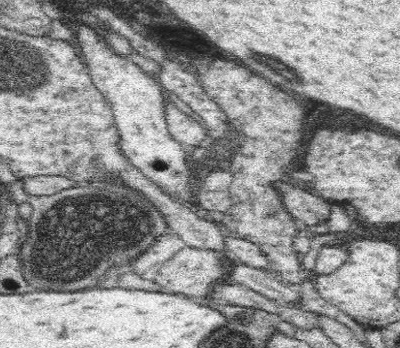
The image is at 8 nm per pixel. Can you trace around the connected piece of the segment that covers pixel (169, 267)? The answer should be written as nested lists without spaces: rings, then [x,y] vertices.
[[[186,245],[180,247],[178,252],[175,252],[166,262],[160,263],[158,268],[156,265],[153,266],[152,280],[176,293],[184,293],[191,297],[206,297],[215,280],[228,273],[229,266],[227,255],[216,249]]]

